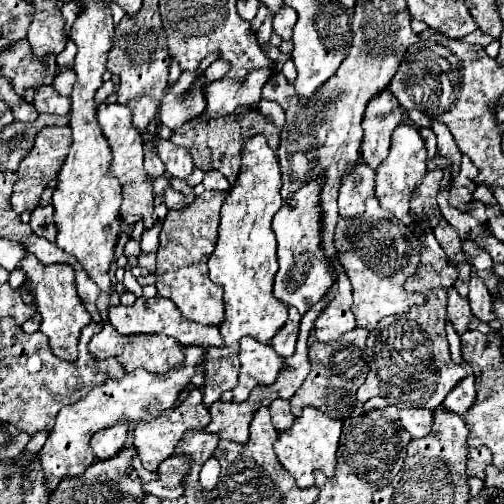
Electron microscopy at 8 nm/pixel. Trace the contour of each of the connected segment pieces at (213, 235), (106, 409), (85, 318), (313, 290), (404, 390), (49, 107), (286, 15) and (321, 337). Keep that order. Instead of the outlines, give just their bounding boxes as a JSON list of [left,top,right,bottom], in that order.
[[157,190,229,326],[39,346,205,490],[19,254,91,362],[273,172,333,314],[357,232,467,410],[33,86,71,116],[273,6,295,40],[315,268,357,342]]

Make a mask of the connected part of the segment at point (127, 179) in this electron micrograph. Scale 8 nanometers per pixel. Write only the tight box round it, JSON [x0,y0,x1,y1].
[97,104,155,230]

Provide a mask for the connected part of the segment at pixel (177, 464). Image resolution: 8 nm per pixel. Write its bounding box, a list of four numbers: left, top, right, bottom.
[145,456,189,500]

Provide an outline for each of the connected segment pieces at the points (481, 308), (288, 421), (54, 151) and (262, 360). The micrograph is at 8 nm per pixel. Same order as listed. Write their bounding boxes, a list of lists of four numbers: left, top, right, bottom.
[[469,268,495,322],[269,400,295,432],[11,126,71,214],[233,336,285,402]]

